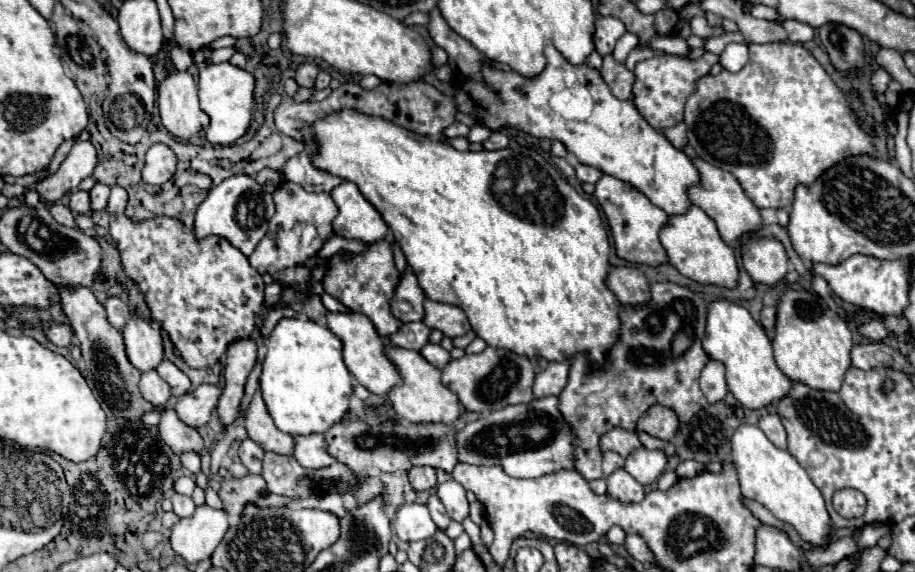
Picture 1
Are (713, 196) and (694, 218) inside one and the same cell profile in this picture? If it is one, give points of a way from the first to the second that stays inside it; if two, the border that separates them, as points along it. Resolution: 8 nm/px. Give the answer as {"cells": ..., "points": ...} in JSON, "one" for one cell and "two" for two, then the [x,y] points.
{"cells":"two","points":[[693,205],[702,208],[714,220],[722,240],[726,244],[733,246]]}

